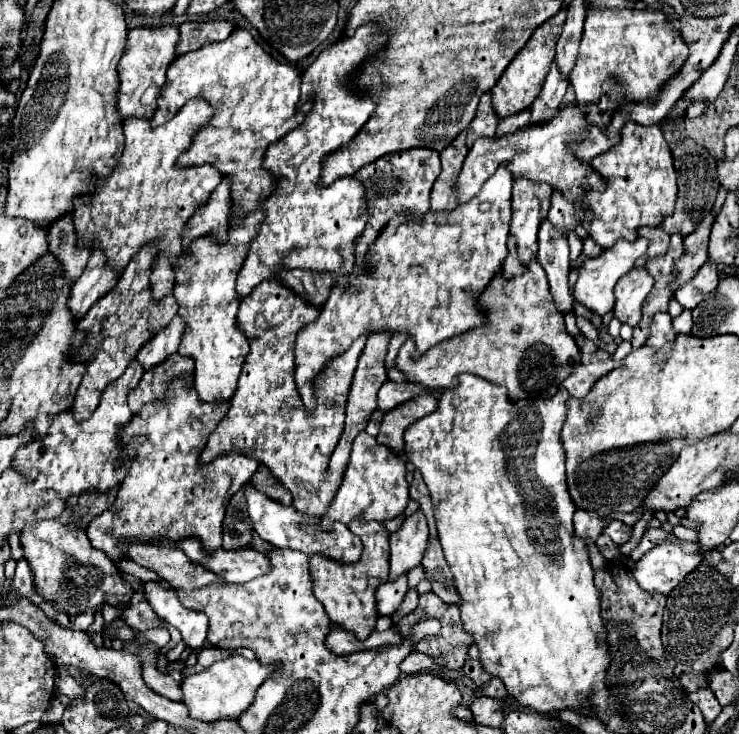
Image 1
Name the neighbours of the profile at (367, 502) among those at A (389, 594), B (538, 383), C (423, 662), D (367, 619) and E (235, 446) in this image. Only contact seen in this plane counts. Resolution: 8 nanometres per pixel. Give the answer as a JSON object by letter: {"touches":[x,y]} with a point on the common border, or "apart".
{"A":"apart","B":"apart","C":"apart","D":{"touches":[367,521]},"E":{"touches":[343,475]}}

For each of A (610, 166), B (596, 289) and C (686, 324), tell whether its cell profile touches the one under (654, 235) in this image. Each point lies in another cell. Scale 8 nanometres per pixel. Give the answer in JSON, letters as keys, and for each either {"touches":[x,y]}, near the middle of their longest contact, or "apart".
{"A":{"touches":[647,226]},"B":{"touches":[648,242]},"C":"apart"}

